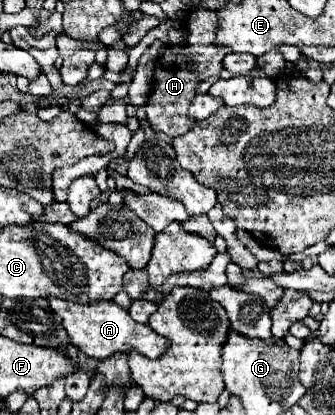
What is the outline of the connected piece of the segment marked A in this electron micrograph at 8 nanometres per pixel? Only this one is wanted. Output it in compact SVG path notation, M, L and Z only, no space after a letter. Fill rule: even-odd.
M49 300L49 306L53 312L57 312L63 318L63 326L69 334L69 342L73 346L77 346L83 354L87 354L89 358L95 360L105 360L117 352L125 352L129 354L131 350L155 360L159 356L163 356L169 350L169 340L159 336L157 332L153 332L149 326L135 322L129 312L125 308L121 308L115 302L101 302L101 304L89 304L89 306L81 306L81 304L67 304L65 300Z

